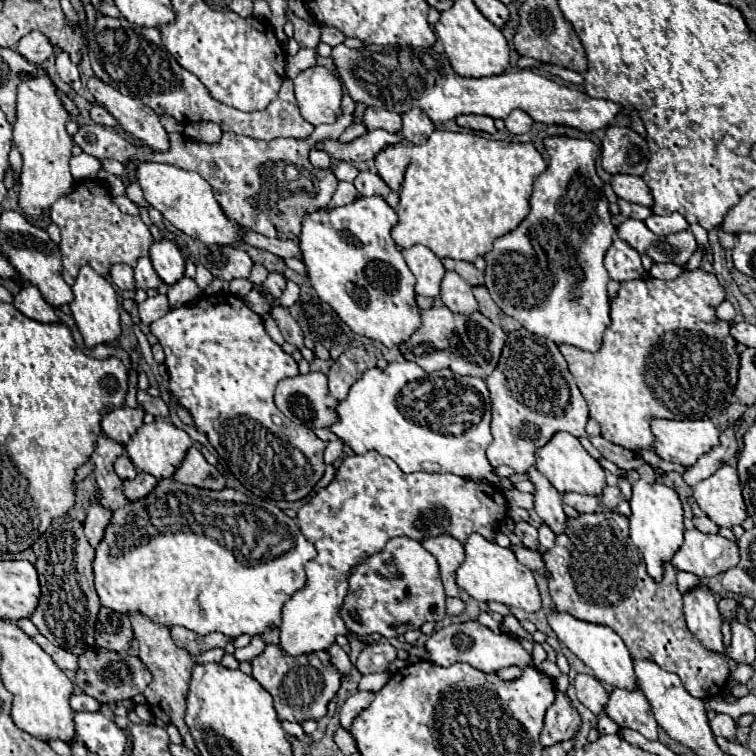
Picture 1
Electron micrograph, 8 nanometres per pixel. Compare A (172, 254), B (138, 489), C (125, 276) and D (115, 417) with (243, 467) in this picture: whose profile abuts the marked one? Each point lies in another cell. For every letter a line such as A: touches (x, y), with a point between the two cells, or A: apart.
A: apart
B: apart
C: apart
D: apart

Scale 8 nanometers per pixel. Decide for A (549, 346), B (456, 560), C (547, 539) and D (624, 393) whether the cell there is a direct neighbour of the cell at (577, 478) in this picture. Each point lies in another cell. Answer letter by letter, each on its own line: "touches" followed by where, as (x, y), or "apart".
A: touches (551, 438)
B: apart
C: apart
D: apart

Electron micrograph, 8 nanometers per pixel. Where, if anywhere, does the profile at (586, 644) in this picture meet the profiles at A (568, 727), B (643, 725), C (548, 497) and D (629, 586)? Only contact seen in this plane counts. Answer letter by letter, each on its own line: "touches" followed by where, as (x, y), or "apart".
A: apart
B: touches (625, 688)
C: apart
D: touches (599, 624)

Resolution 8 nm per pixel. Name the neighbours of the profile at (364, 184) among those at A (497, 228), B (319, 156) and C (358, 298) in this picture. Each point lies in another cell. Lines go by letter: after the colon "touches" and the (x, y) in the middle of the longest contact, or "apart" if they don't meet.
A: touches (390, 187)
B: apart
C: touches (378, 196)

